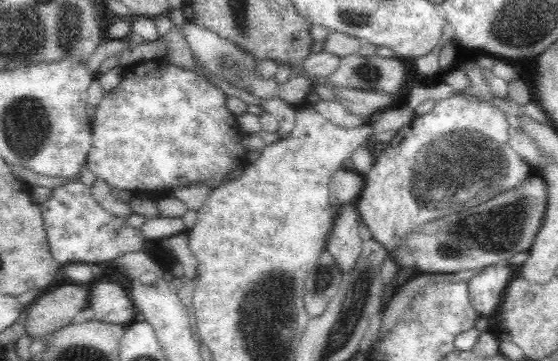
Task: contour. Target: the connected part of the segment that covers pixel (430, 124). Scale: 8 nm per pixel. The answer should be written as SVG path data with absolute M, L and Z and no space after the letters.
M477 59L465 61L457 66L470 79L473 89L459 90L462 94L440 99L433 109L415 116L405 127L396 131L393 140L375 158L372 168L364 175L364 188L355 201L359 218L367 225L375 241L385 246L390 259L398 269L411 266L409 252L401 248L401 241L423 223L429 223L439 216L457 213L494 197L495 194L521 185L531 173L530 165L508 146L510 134L507 116L495 105L486 102L492 97L490 86L483 78L483 67Z

